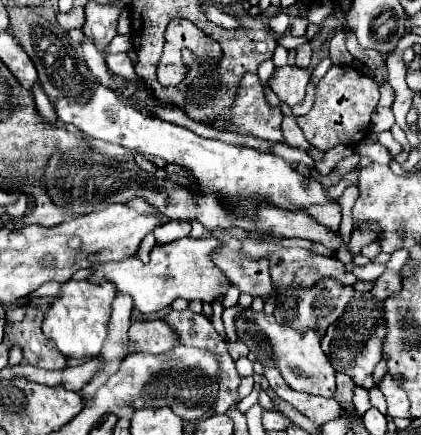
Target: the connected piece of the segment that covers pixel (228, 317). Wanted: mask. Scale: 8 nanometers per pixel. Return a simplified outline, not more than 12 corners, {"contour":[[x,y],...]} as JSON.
{"contour":[[237,305],[223,310],[225,332],[230,341],[237,340],[234,321],[241,315]]}

